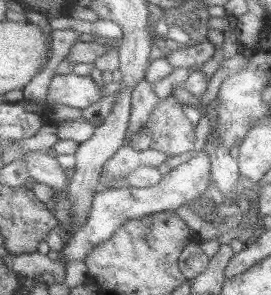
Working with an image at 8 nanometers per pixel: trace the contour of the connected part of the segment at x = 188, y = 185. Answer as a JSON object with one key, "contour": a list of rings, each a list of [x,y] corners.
{"contour":[[[206,151],[194,153],[194,158],[180,166],[173,167],[173,171],[164,177],[160,185],[151,188],[139,187],[107,187],[97,193],[93,211],[89,222],[85,227],[72,231],[71,241],[64,247],[61,258],[68,265],[69,261],[87,261],[92,252],[112,239],[117,231],[131,219],[141,219],[145,216],[168,212],[172,209],[179,210],[185,206],[187,199],[193,199],[197,195],[207,194],[210,182],[212,181],[212,161]]]}

